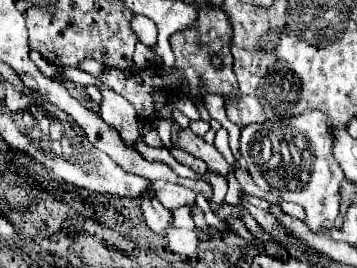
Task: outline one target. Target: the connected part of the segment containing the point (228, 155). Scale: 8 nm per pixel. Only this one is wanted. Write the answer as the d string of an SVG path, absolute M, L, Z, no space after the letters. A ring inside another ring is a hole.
M219 129L219 131L217 131L217 135L215 135L215 147L217 147L217 151L225 157L225 161L227 161L229 165L235 163L233 153L231 153L229 143L227 143L227 131L225 131L225 129Z

